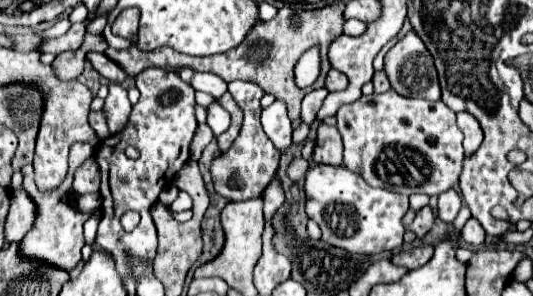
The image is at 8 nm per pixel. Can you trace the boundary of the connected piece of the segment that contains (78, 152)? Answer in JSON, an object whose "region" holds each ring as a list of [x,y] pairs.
{"region":[[[74,143],[70,147],[70,169],[66,179],[58,185],[58,189],[50,191],[50,193],[42,193],[38,191],[36,183],[34,183],[34,175],[32,175],[32,165],[26,165],[22,169],[24,173],[24,189],[28,189],[28,193],[32,195],[32,199],[36,199],[36,207],[38,207],[38,219],[32,227],[32,231],[22,239],[22,255],[32,257],[32,259],[40,259],[46,263],[52,263],[56,267],[62,267],[66,271],[70,271],[72,267],[78,265],[78,261],[82,259],[82,247],[84,247],[84,235],[82,235],[82,225],[88,221],[90,213],[80,213],[76,211],[76,199],[74,199],[74,191],[72,191],[72,179],[74,179],[74,171],[84,163],[84,159],[88,159],[94,153],[94,147],[90,143]]]}

